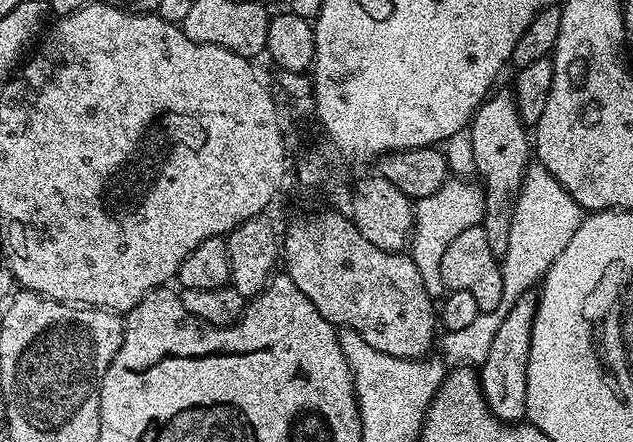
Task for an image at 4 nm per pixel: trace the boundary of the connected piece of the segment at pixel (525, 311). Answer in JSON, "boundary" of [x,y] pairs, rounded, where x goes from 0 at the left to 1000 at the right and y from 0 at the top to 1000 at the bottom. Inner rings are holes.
{"boundary":[[[839,658],[821,667],[821,676],[815,676],[803,713],[796,713],[796,731],[790,731],[784,767],[777,767],[777,785],[771,785],[771,812],[765,812],[758,830],[761,891],[771,921],[784,948],[801,957],[823,955],[831,941],[834,803],[840,785],[840,731],[848,701],[848,661]]]}

